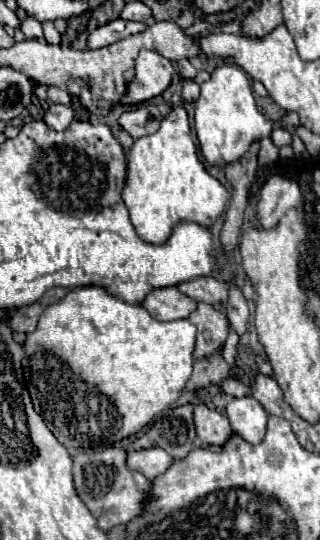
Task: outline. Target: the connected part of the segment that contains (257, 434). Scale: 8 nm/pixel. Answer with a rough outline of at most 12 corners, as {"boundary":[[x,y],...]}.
{"boundary":[[252,396],[226,406],[232,430],[246,442],[264,440],[268,414]]}

